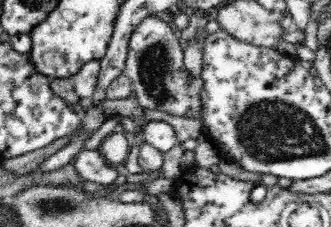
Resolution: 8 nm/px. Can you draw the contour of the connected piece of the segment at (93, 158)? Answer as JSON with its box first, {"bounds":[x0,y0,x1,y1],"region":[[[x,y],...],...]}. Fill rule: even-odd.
{"bounds":[72,148,118,185],"region":[[[84,148],[76,155],[72,155],[73,169],[80,174],[80,177],[88,181],[111,185],[118,177],[118,166],[111,167],[106,163],[106,158],[97,149]]]}

